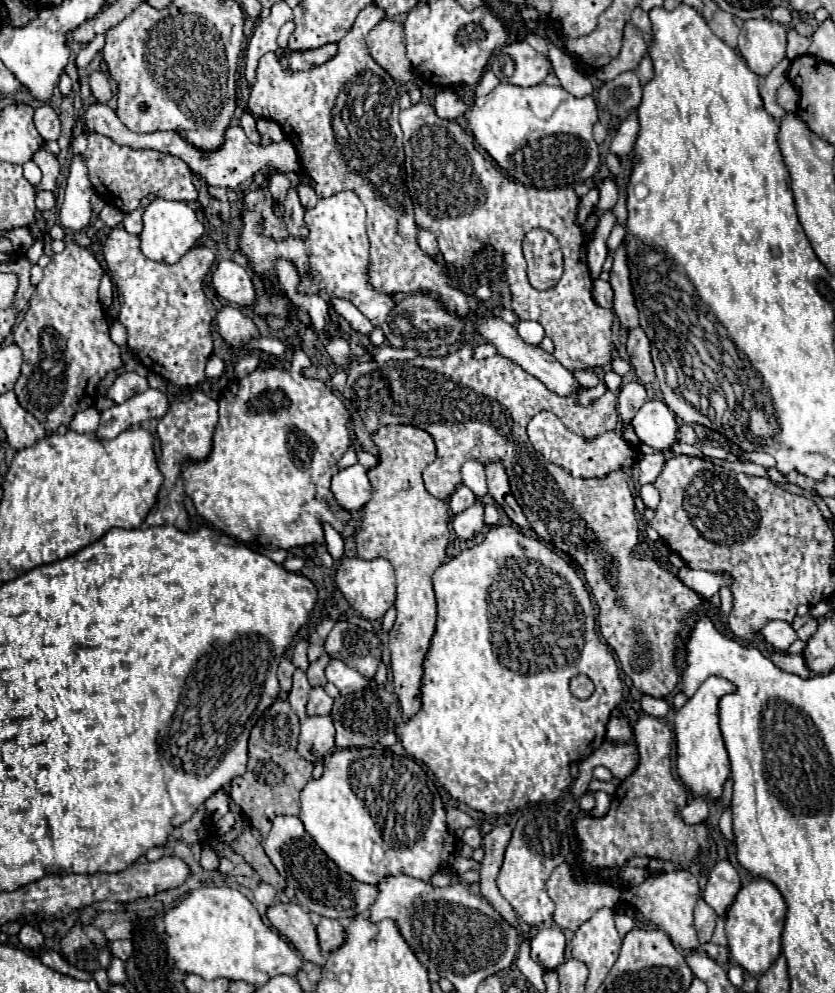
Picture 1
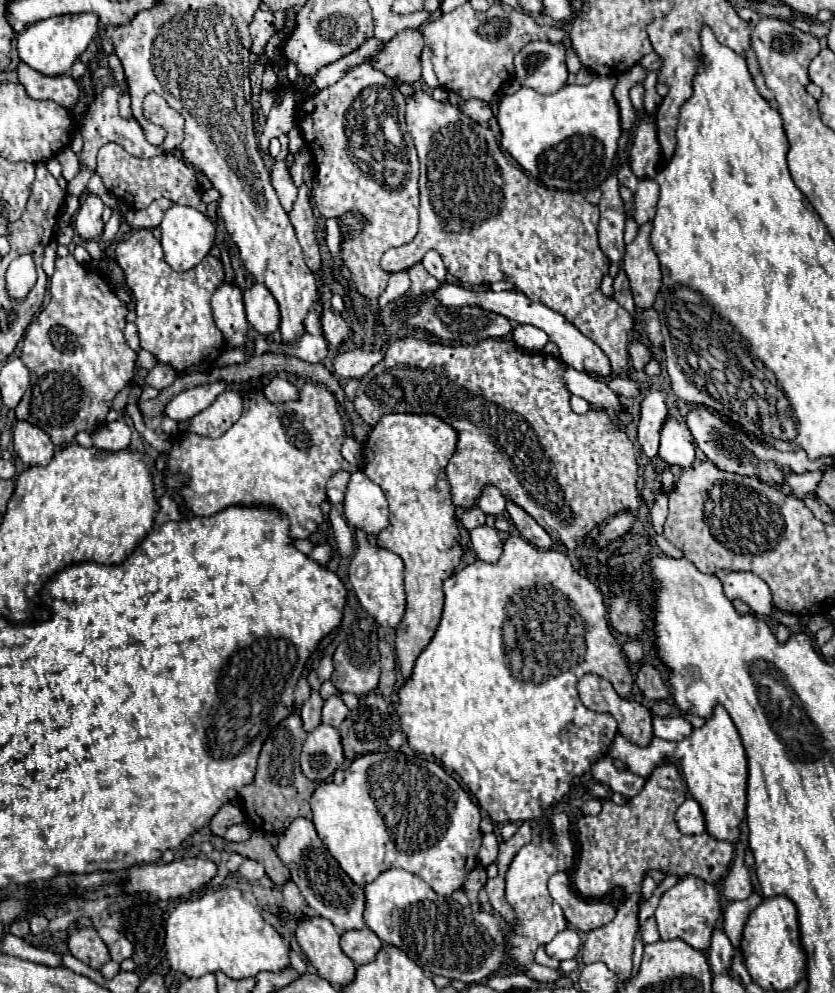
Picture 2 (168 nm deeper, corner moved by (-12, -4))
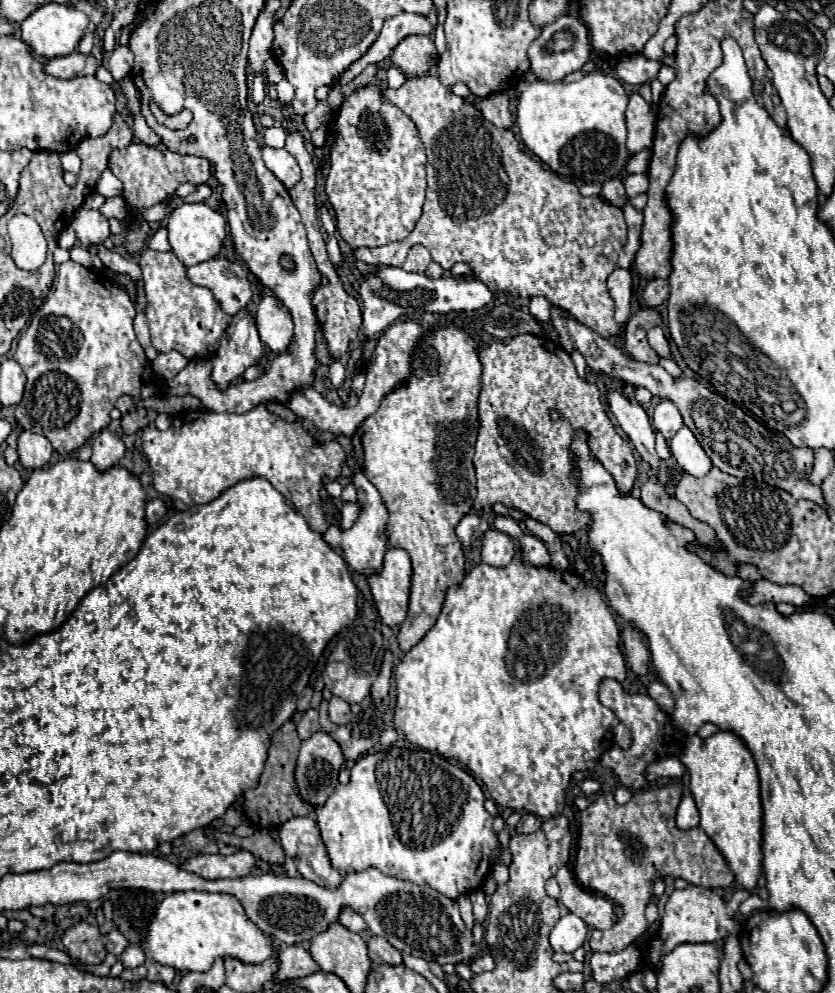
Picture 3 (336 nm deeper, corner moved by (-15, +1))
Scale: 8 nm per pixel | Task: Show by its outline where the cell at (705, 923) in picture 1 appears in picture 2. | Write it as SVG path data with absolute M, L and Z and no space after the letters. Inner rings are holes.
M715 928L713 930L713 936L711 936L711 948L709 948L709 964L711 964L711 970L717 974L717 972L729 972L729 966L731 966L731 958L737 950L731 946L727 934L721 930L721 928Z

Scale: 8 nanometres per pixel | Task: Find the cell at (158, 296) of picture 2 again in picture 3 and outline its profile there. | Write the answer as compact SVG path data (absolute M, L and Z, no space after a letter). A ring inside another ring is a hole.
M146 247L138 257L138 265L142 267L142 281L148 297L146 321L152 335L152 347L158 353L178 351L188 359L212 359L232 321L232 317L222 311L212 291L194 285L186 277L186 267L172 251L162 253Z

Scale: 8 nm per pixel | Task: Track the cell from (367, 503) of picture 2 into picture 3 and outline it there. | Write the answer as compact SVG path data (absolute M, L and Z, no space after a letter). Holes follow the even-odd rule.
M360 471L354 475L352 483L356 485L358 491L358 503L360 503L360 517L354 521L354 525L350 529L340 529L336 525L332 525L326 533L324 539L330 547L342 551L348 567L352 573L362 573L364 577L376 575L382 571L382 561L384 561L384 553L386 553L386 521L388 521L388 511L380 499L380 493L376 491L376 487L366 479L366 475Z

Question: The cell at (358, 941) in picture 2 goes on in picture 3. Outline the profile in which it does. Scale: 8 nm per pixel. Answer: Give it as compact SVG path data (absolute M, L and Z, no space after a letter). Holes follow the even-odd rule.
M370 937L368 941L368 951L370 951L370 959L374 965L402 965L402 955L398 949L394 949L384 937Z

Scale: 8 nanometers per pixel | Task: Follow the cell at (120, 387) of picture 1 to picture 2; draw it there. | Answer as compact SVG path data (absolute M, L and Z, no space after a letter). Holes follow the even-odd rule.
M155 364L149 374L145 376L145 386L153 386L157 390L171 386L171 382L175 380L177 372L173 368L169 368L167 364Z

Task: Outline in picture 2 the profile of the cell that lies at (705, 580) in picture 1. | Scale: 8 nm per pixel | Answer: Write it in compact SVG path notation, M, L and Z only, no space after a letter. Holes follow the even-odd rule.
M717 570L715 576L723 582L725 596L729 600L741 598L751 606L751 610L757 616L769 616L771 612L775 612L771 604L769 586L759 576L751 572L725 572L725 570Z

